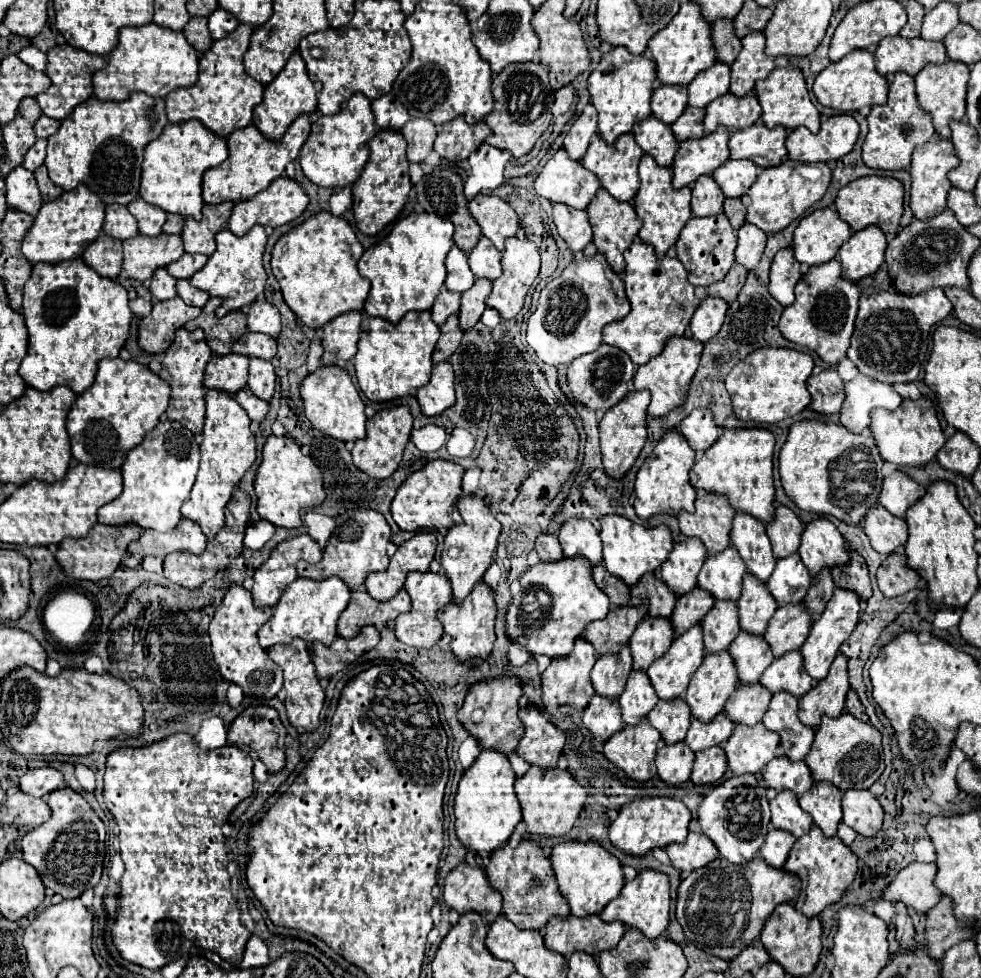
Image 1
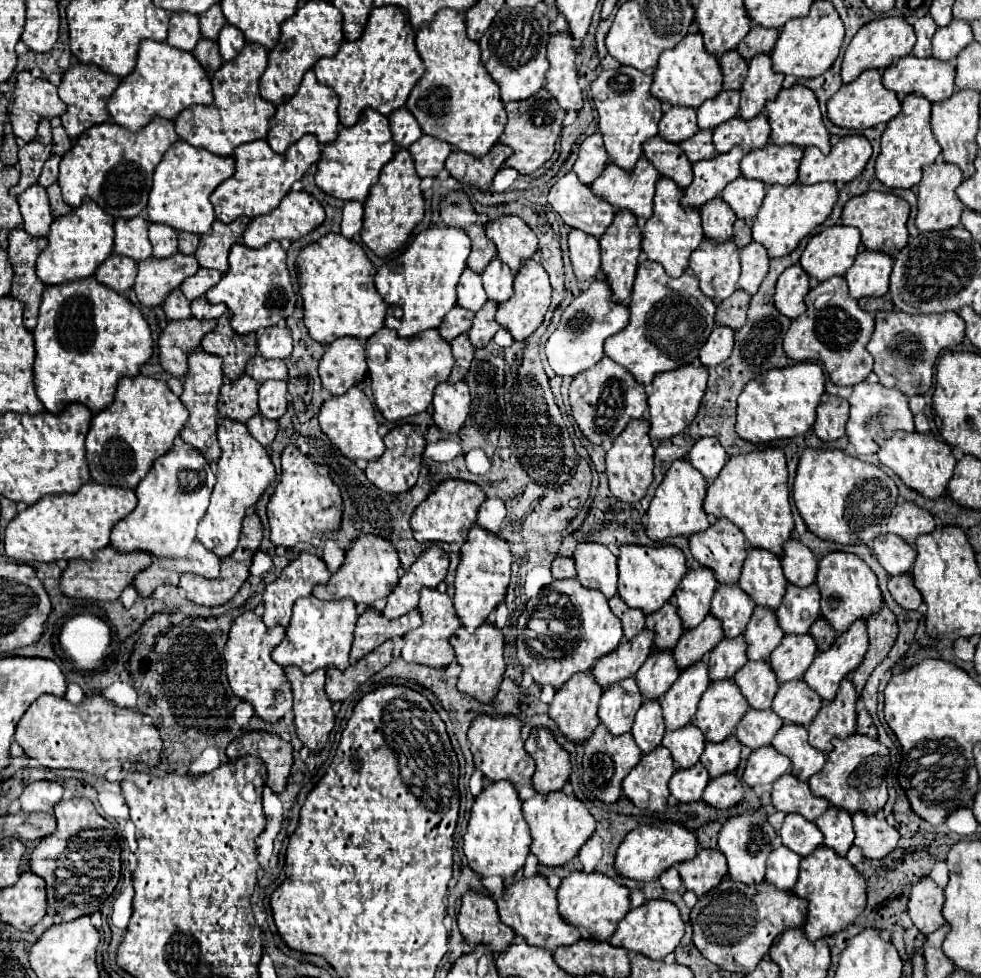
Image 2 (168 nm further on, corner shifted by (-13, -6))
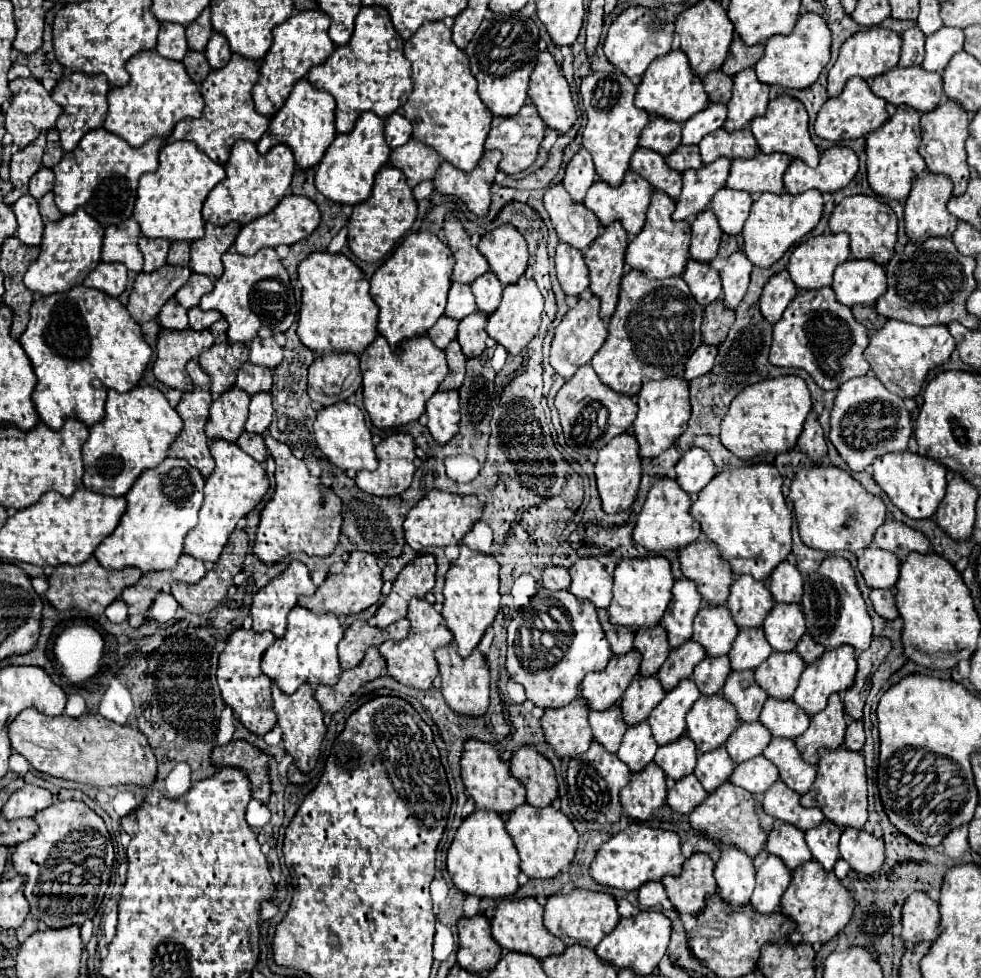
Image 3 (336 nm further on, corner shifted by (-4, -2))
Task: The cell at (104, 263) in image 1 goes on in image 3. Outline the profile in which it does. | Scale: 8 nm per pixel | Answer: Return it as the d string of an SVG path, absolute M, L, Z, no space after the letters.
M101 261L87 275L83 285L101 289L101 291L109 293L111 297L119 297L127 287L127 279L129 279L129 271L123 263L105 263L105 261Z

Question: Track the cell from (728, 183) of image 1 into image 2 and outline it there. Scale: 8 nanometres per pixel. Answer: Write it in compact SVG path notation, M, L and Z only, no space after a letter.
M738 177L734 183L726 185L722 191L722 199L730 205L738 219L750 221L756 217L766 195L766 187L760 181Z

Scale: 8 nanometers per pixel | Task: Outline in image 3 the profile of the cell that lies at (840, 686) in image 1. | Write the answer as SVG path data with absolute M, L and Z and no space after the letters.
M833 693L829 697L827 707L811 717L809 729L801 737L795 739L795 745L811 765L817 765L819 749L821 747L837 749L843 743L845 727L847 725L845 725L845 711L843 711L841 695Z

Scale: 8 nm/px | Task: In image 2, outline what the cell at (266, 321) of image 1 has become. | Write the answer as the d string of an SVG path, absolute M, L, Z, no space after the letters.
M270 327L258 333L258 355L264 359L288 359L292 353L292 335L284 327Z

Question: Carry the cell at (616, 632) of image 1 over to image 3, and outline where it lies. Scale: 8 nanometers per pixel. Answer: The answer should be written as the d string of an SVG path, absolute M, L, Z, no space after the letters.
M631 649L625 655L613 655L603 671L585 675L581 683L581 695L585 697L589 709L603 711L617 703L629 687L631 679L639 673L639 663L639 651Z

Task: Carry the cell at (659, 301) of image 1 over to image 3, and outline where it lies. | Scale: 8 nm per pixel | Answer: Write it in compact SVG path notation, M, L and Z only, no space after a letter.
M629 271L621 279L619 303L607 325L609 335L603 347L593 355L591 365L605 385L609 385L617 393L627 393L633 397L639 393L641 381L645 377L665 379L665 377L683 375L689 355L693 355L693 351L701 345L701 323L703 323L703 307L695 301L683 277L669 277L663 281L653 281L643 271Z

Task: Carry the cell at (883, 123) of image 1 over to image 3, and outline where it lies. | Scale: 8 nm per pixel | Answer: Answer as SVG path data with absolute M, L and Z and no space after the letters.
M899 105L895 115L883 123L879 129L867 135L867 179L871 189L877 195L885 195L897 201L905 201L911 191L911 181L925 169L925 159L919 155L921 143L921 127L919 117L913 107Z

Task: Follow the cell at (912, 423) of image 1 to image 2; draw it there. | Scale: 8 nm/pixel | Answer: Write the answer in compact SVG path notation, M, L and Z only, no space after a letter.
M896 431L892 439L882 441L882 449L878 451L878 461L886 467L890 467L906 487L918 491L926 499L938 499L946 493L948 481L952 479L956 459L952 457L950 445L946 447L944 441L938 441L934 435L922 435L918 431L906 433L906 431Z

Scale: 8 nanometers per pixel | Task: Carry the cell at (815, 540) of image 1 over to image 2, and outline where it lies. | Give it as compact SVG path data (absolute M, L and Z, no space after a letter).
M834 551L834 553L828 553L826 557L822 557L818 563L816 587L822 595L820 613L826 619L826 623L830 623L830 627L834 627L836 633L846 633L854 621L858 621L858 619L866 621L870 615L876 615L884 605L876 575L858 555L852 555L852 553Z

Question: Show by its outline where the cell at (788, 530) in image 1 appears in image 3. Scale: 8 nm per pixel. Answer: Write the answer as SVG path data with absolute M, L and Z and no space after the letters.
M785 559L771 573L769 589L777 603L799 603L803 595L803 575L797 569L797 563Z

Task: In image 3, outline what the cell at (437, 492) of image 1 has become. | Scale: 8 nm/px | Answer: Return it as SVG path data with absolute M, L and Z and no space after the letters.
M433 489L407 513L407 519L403 523L405 539L417 553L419 549L429 545L459 545L463 535L473 527L473 523L481 519L481 511L483 505L475 495L453 495L447 491Z

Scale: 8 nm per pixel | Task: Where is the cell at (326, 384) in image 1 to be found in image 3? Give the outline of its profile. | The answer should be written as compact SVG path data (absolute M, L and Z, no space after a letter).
M341 401L341 403L333 403L329 407L323 407L321 411L317 411L317 419L315 419L313 427L315 427L315 441L317 441L319 449L339 469L343 469L343 471L377 469L377 457L375 457L375 449L371 443L371 431L365 425L365 415L357 405Z

